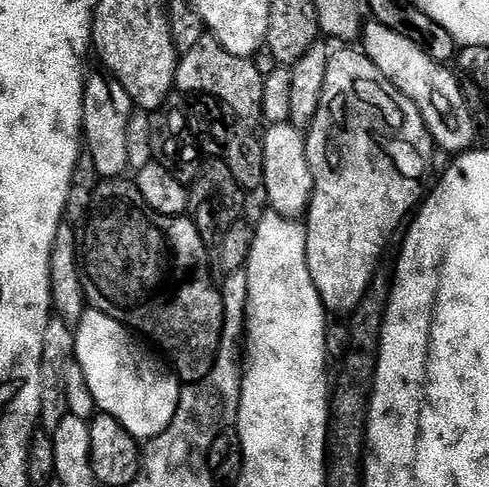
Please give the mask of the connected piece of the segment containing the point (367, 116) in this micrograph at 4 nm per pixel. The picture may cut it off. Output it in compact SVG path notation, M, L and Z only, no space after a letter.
M333 51L331 53L328 69L326 70L326 86L322 90L318 114L312 120L312 127L307 129L306 139L308 141L308 161L312 171L312 203L308 205L306 213L306 227L308 229L306 254L308 255L308 265L310 266L310 278L314 278L314 286L318 290L324 307L329 313L345 312L345 314L351 314L356 311L356 307L362 302L362 298L373 284L374 277L378 272L376 267L380 264L380 255L383 254L384 247L391 242L392 235L396 231L398 231L397 233L401 231L402 225L417 211L418 205L426 195L424 183L427 182L428 175L433 175L434 172L432 167L434 141L432 135L428 132L427 126L424 125L424 119L422 114L419 113L418 106L410 98L403 96L379 72L377 66L374 66L374 62L363 51Z

